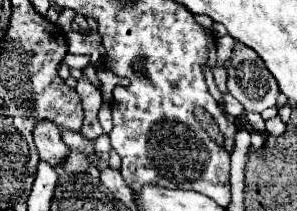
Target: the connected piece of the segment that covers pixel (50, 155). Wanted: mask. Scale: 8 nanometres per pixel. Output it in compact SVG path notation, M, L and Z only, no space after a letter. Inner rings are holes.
M39 121L33 127L33 141L43 161L51 165L59 165L67 157L67 145L61 141L57 125L51 121Z

